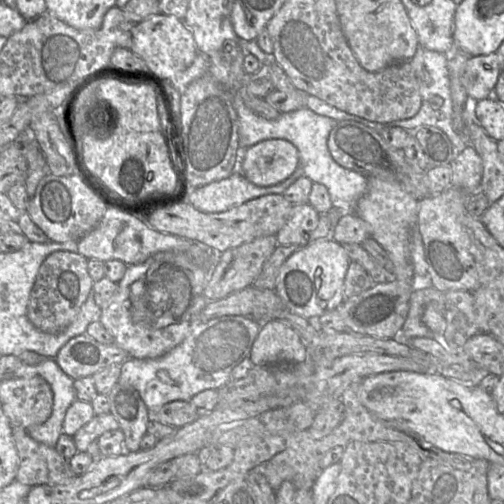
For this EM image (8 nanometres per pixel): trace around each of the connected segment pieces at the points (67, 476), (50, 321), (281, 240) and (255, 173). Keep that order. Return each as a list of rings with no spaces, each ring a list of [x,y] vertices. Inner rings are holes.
[[[14,427],[13,440],[19,457],[16,481],[28,485],[58,485],[77,477],[55,448],[35,441],[23,428]]]
[[[56,251],[42,262],[27,306],[29,321],[40,331],[58,334],[77,317],[81,306],[92,292],[94,282],[88,273],[88,259],[79,253]]]
[[[309,203],[295,204],[284,226],[276,234],[278,245],[308,245],[309,234],[316,228],[320,214]]]
[[[267,139],[241,150],[239,171],[259,187],[277,185],[297,169],[297,148],[285,139]]]

